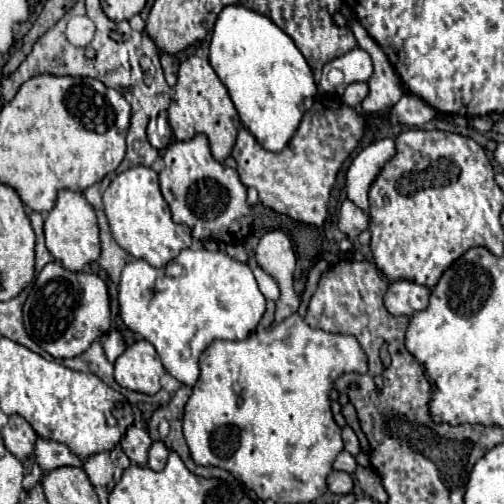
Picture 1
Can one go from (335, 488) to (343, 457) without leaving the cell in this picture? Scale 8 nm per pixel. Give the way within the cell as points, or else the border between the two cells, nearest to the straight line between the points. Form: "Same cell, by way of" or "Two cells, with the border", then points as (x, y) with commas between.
Two cells, with the border (333, 470), (342, 471), (346, 472), (346, 474), (353, 475)

